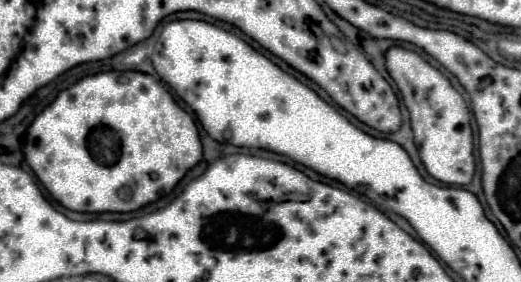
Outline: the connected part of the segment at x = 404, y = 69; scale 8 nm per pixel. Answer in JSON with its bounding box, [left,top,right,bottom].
[386,47,474,185]

